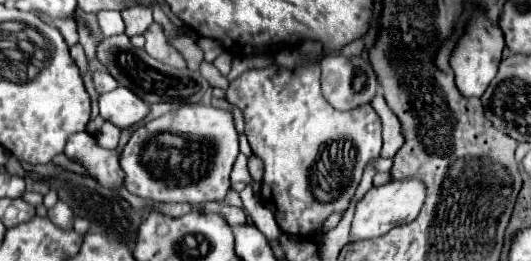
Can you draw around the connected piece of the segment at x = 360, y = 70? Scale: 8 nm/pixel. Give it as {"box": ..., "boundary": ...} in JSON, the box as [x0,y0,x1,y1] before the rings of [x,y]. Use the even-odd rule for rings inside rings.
{"box":[319,55,377,111],"boundary":[[[325,55],[319,65],[321,65],[321,89],[323,89],[325,99],[333,107],[339,107],[341,111],[349,111],[359,105],[371,103],[371,99],[375,97],[377,77],[375,77],[369,61],[363,61],[361,57],[347,59],[343,55]]]}

